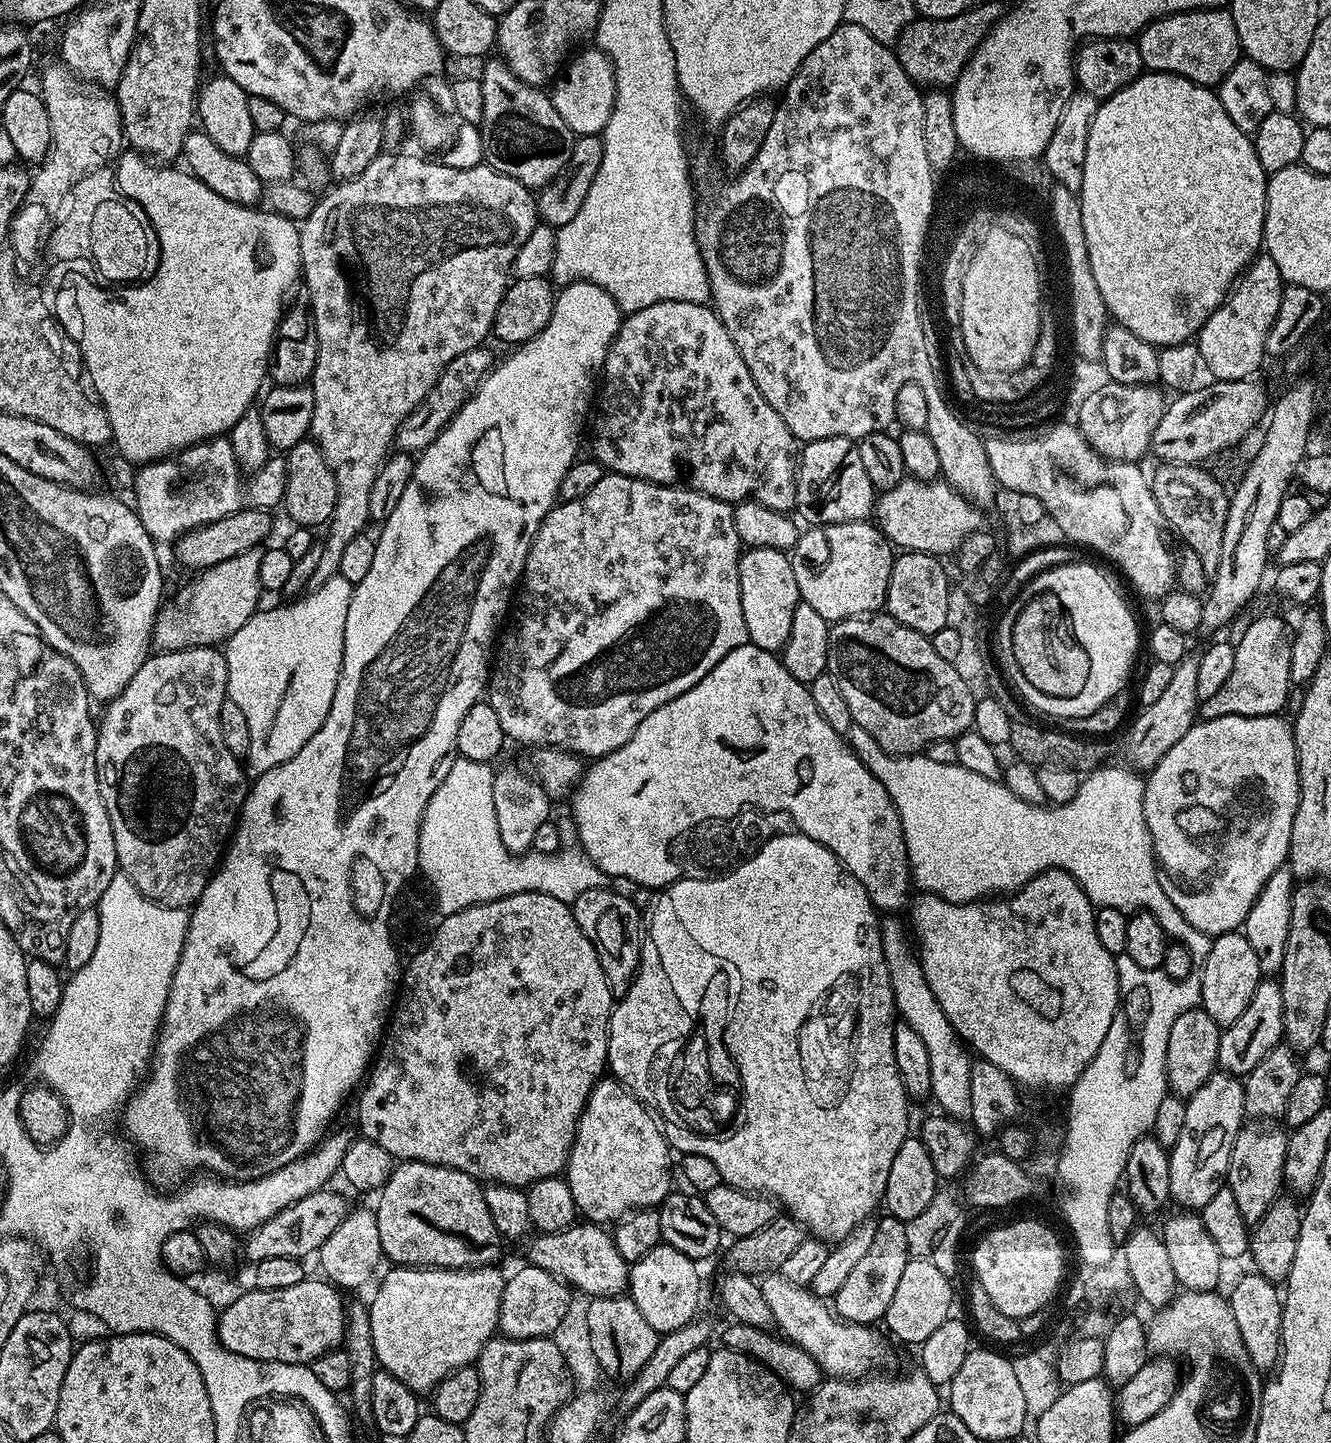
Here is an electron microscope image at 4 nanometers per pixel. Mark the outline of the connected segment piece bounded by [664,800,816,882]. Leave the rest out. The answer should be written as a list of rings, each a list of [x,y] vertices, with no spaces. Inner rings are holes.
[[[743,800],[736,812],[730,810],[724,812],[724,816],[700,816],[700,820],[692,820],[692,824],[680,828],[680,832],[672,832],[672,836],[664,840],[664,856],[668,856],[668,868],[672,871],[673,880],[707,882],[732,876],[732,872],[744,868],[744,864],[751,862],[770,841],[784,836],[801,836],[816,842],[816,836],[812,836],[812,832],[804,832],[804,828],[800,828],[800,820],[796,820],[796,815],[788,812],[788,808],[768,808],[768,804]]]

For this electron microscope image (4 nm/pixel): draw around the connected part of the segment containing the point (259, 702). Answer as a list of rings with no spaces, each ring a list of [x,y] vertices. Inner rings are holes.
[[[337,574],[326,582],[322,582],[322,586],[311,589],[307,594],[301,595],[292,603],[289,603],[292,604],[289,608],[272,608],[269,612],[264,612],[265,610],[256,611],[248,619],[246,626],[242,626],[242,630],[235,632],[226,642],[223,653],[226,658],[226,670],[228,671],[228,699],[234,702],[234,706],[242,709],[242,714],[246,717],[246,726],[250,730],[250,750],[246,757],[246,772],[249,777],[255,778],[266,774],[266,770],[274,770],[274,766],[294,758],[298,754],[298,750],[302,750],[302,746],[306,746],[306,742],[310,742],[310,738],[314,738],[314,734],[318,734],[322,722],[326,722],[326,714],[330,714],[330,702],[334,702],[334,690],[338,686],[338,678],[340,677],[342,654],[344,653],[346,610],[350,610],[353,587],[353,584],[346,582],[346,578]]]

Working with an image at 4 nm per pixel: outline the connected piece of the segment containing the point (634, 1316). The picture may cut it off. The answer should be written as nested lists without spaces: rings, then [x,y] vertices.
[[[628,1294],[592,1298],[589,1302],[586,1321],[591,1349],[594,1350],[601,1373],[605,1377],[613,1376],[616,1380],[622,1380],[621,1382],[634,1380],[643,1366],[650,1361],[650,1356],[654,1354],[655,1347],[658,1346],[662,1337],[661,1333],[654,1330],[654,1326],[650,1326],[650,1322],[646,1322],[646,1318],[642,1318],[642,1310],[638,1310],[638,1306],[634,1306],[632,1297]]]

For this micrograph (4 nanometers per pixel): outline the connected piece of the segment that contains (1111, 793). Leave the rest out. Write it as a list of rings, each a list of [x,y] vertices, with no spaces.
[[[855,726],[851,728],[846,739],[848,745],[854,750],[854,754],[858,754],[858,758],[866,766],[866,770],[870,770],[870,774],[874,774],[874,778],[878,778],[878,782],[882,782],[882,786],[886,786],[886,794],[890,794],[890,798],[898,810],[898,818],[902,822],[902,834],[906,842],[908,868],[912,871],[913,885],[917,889],[920,887],[919,891],[921,893],[937,896],[951,904],[975,904],[978,900],[992,898],[997,894],[1011,894],[1048,868],[1061,868],[1061,870],[1069,872],[1073,876],[1078,882],[1078,886],[1082,886],[1082,890],[1088,895],[1089,902],[1096,908],[1113,908],[1129,914],[1135,911],[1152,912],[1154,918],[1158,918],[1158,922],[1162,926],[1164,933],[1167,934],[1169,941],[1181,944],[1190,952],[1194,968],[1199,970],[1204,967],[1206,955],[1210,954],[1211,937],[1205,935],[1202,930],[1196,929],[1195,926],[1190,926],[1190,922],[1186,922],[1186,918],[1182,918],[1181,911],[1178,910],[1174,902],[1167,897],[1165,890],[1162,889],[1160,869],[1156,862],[1156,851],[1153,850],[1153,839],[1150,838],[1150,830],[1149,826],[1146,825],[1146,814],[1144,813],[1145,781],[1141,777],[1139,780],[1135,776],[1137,773],[1131,767],[1128,767],[1128,769],[1101,766],[1095,772],[1089,772],[1081,779],[1078,786],[1078,794],[1074,794],[1074,798],[1070,798],[1070,802],[1055,806],[1045,806],[1044,804],[1024,802],[1021,798],[1016,798],[1000,780],[982,778],[982,774],[974,774],[974,770],[966,770],[961,764],[930,762],[930,758],[926,754],[892,756],[889,752],[883,752],[878,746],[878,742],[874,742],[874,738],[870,738],[870,733],[861,728]]]

